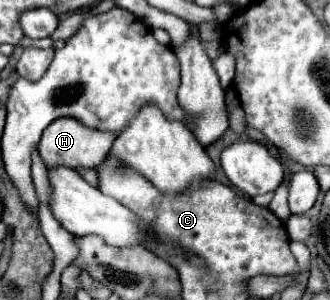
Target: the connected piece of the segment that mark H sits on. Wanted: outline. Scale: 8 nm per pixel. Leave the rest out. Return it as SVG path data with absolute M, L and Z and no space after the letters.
M68 117L68 119L56 119L44 129L38 149L48 169L60 167L60 165L66 165L70 169L78 169L78 167L94 169L110 153L114 139L116 139L114 133L102 133L98 129L88 129L86 125L80 125L80 121L74 121L72 117Z

